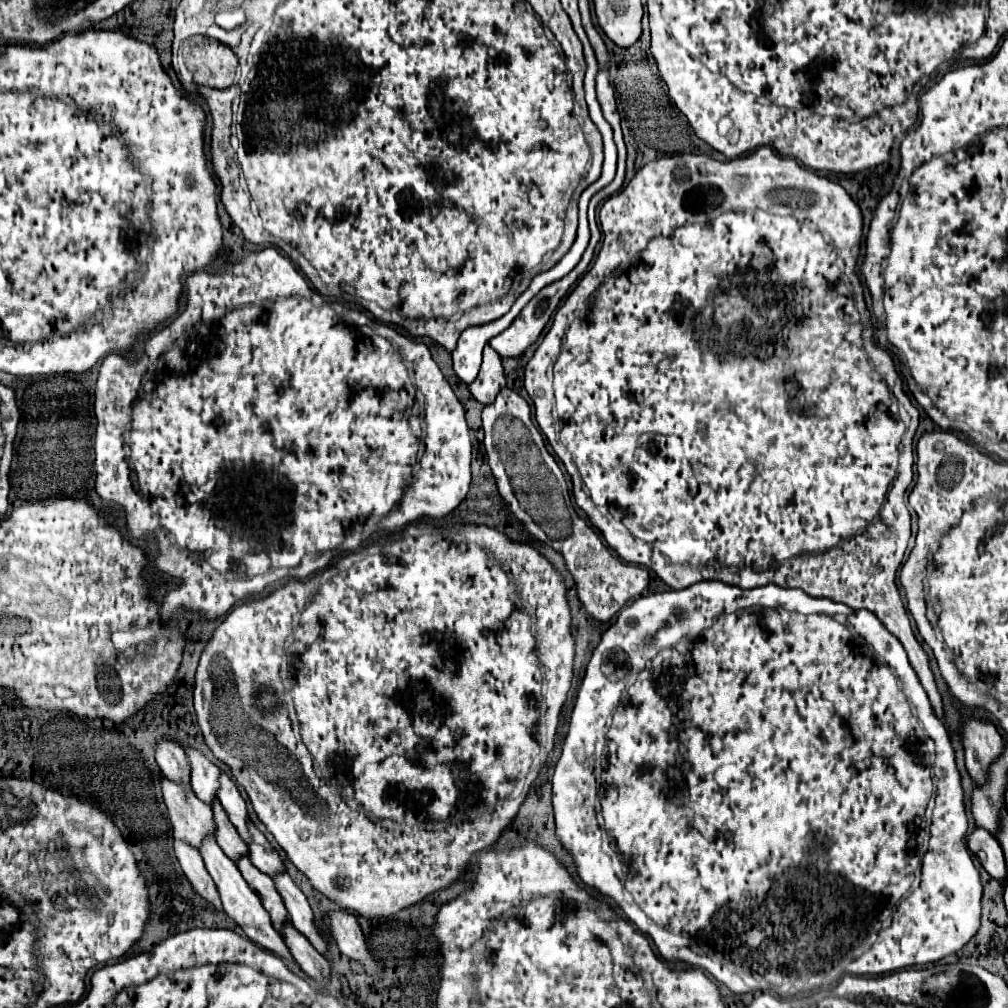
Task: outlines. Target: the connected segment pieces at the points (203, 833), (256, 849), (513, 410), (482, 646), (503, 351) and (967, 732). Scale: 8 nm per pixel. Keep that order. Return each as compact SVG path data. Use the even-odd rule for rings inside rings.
M162 779L162 793L170 813L174 839L182 839L190 847L200 849L204 837L214 837L216 825L212 809L200 803L190 787L176 787L176 783Z
M250 823L250 833L252 833L252 843L248 847L250 847L252 865L270 877L276 877L278 873L286 871L278 851L268 843L268 839L252 823Z
M502 389L496 401L484 407L482 423L485 453L488 453L488 463L504 503L520 521L524 521L524 527L532 535L564 555L566 567L576 581L578 599L582 605L594 619L608 621L626 605L626 601L646 589L648 571L614 557L604 547L596 531L576 515L566 479L554 457L546 451L538 427L532 423L530 405L518 393L512 389Z
M420 521L394 533L388 533L384 539L358 553L338 559L332 567L316 573L312 579L288 581L284 587L262 599L236 605L206 643L194 687L194 709L204 741L214 757L230 767L234 781L244 787L258 819L274 835L298 871L308 877L314 889L334 901L340 909L362 917L394 915L422 901L426 895L450 887L468 867L474 853L484 851L498 841L502 831L516 817L534 779L538 777L538 771L544 767L544 761L554 748L562 705L570 691L574 667L572 615L564 577L534 547L516 543L492 527L468 523L434 525L430 521ZM280 695L284 695L286 707L290 709L290 715L296 715L300 727L292 727L288 711L280 707ZM422 715L428 715L428 731L420 731Z
M592 241L590 245L588 245L588 249L586 249L586 253L582 255L582 259L580 259L580 263L564 277L564 279L560 279L560 281L556 281L556 283L552 283L552 285L548 285L548 287L544 287L524 309L522 309L522 315L520 317L516 317L514 319L514 323L506 329L506 331L502 331L500 335L496 335L494 339L492 339L492 343L490 343L490 347L502 357L502 359L506 359L506 357L520 357L538 337L540 337L540 333L542 333L542 329L546 327L546 323L550 321L550 317L552 317L552 313L556 311L556 307L558 307L558 303L564 299L564 295L570 291L570 287L576 283L576 279L586 271L586 267L588 267L588 263L592 261L592 255L594 255L594 247L596 247L596 243Z
M966 719L962 727L962 743L966 749L966 767L978 787L986 783L990 765L1004 753L1004 739L990 721Z

